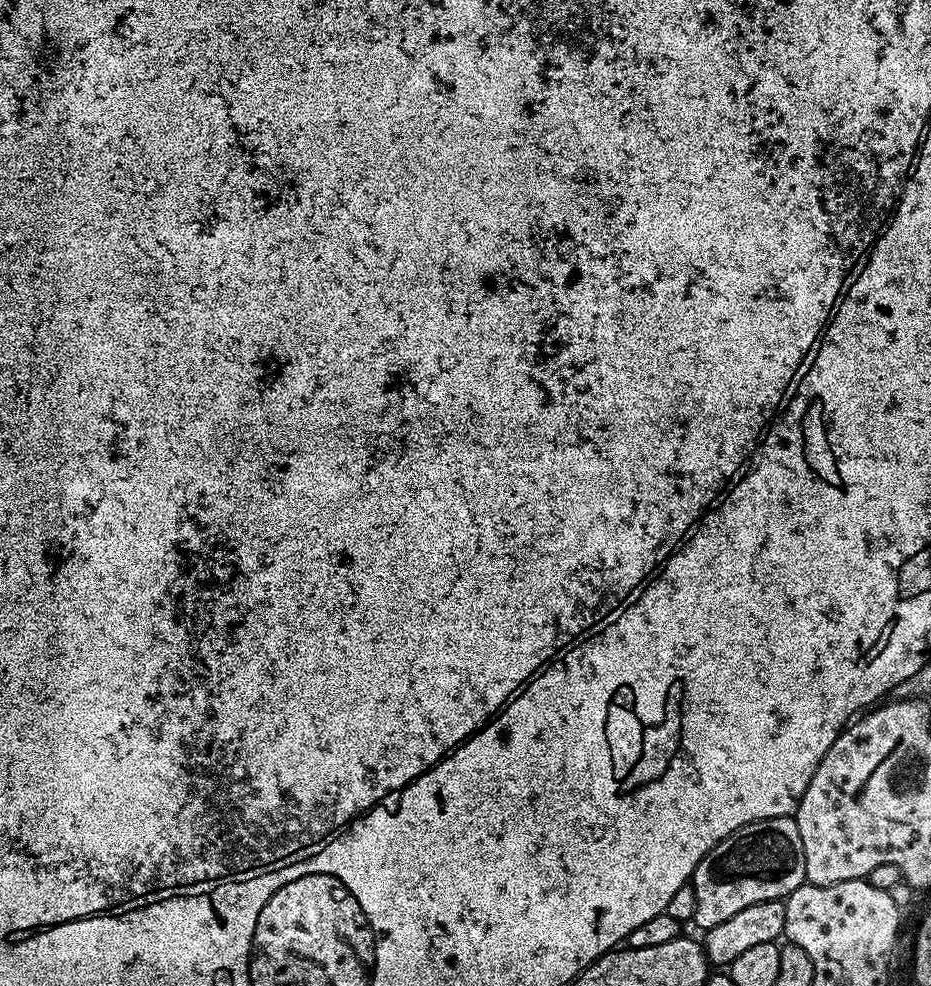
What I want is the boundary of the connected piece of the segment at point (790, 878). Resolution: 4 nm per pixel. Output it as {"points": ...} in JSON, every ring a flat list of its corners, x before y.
{"points":[[775,816,774,818,766,818,765,820,755,820,746,826,742,826,738,830,734,830,734,834,730,834,726,838,722,838,722,842,718,842,718,846,711,848,702,858,702,862,698,862,698,866,692,871,690,883,694,890,694,914,691,918,693,925,697,924,701,930,707,930,718,926,718,922,726,922,726,918,738,914,738,910,746,910,746,906,754,906,758,902,770,902,771,900,784,900,794,890,798,890,798,886,805,884,804,875,806,874,806,854,802,854,802,837,798,834,798,826,792,816]]}

